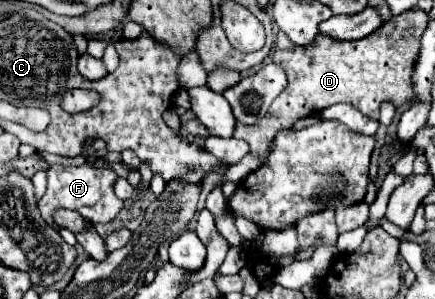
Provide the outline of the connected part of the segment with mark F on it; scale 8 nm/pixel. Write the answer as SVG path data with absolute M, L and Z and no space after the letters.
M51 165L51 169L47 171L47 191L41 197L41 201L37 203L41 217L53 225L53 211L55 209L73 209L77 213L81 213L81 217L89 223L111 223L113 219L117 219L117 215L121 213L121 209L125 207L123 201L115 195L113 185L119 179L119 175L109 169L109 167L89 167L89 165L81 165L81 167L63 167L63 165Z

